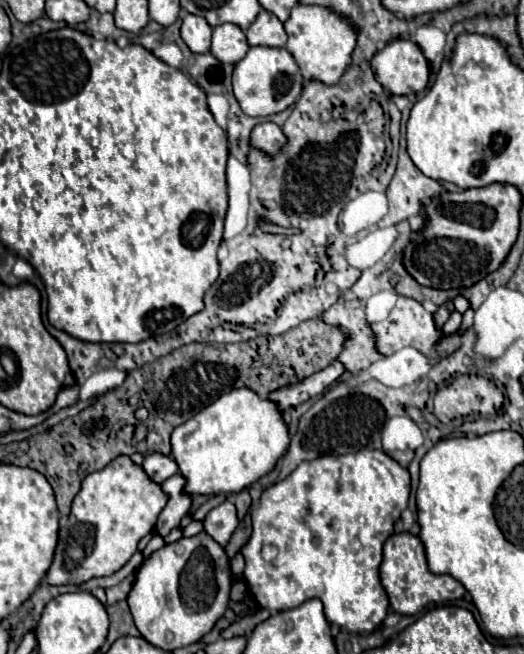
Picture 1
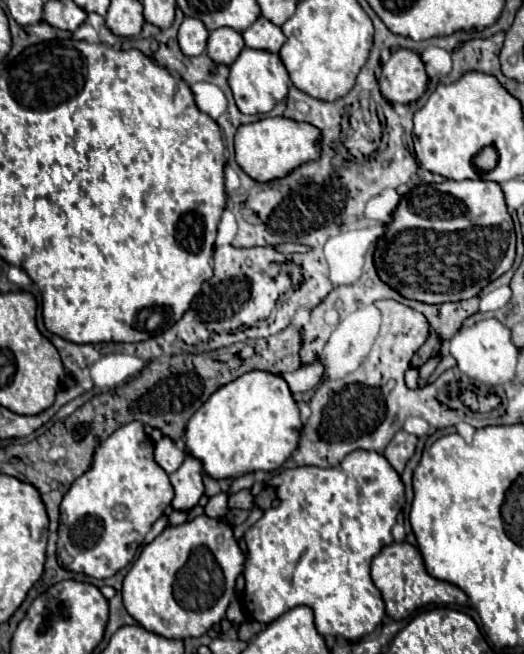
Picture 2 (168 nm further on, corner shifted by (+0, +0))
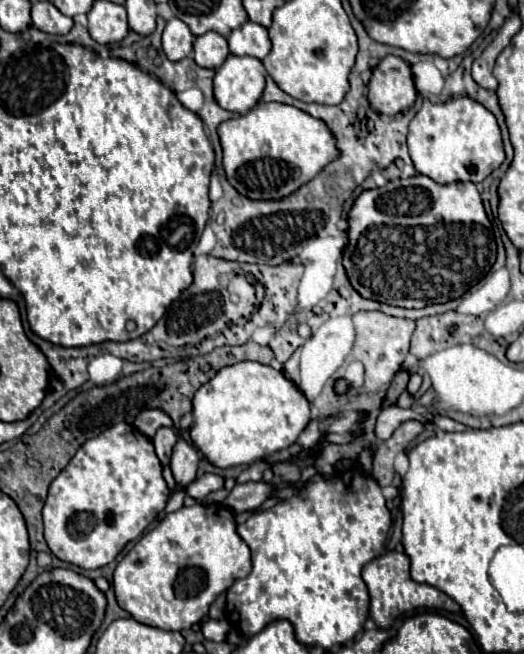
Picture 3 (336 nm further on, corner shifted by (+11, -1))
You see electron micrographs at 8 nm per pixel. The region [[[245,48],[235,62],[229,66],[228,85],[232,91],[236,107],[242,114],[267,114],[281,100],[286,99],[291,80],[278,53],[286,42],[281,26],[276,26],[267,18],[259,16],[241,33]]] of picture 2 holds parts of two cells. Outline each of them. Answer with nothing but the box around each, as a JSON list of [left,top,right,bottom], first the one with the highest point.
[[241,15,286,53],[228,47,291,114]]

